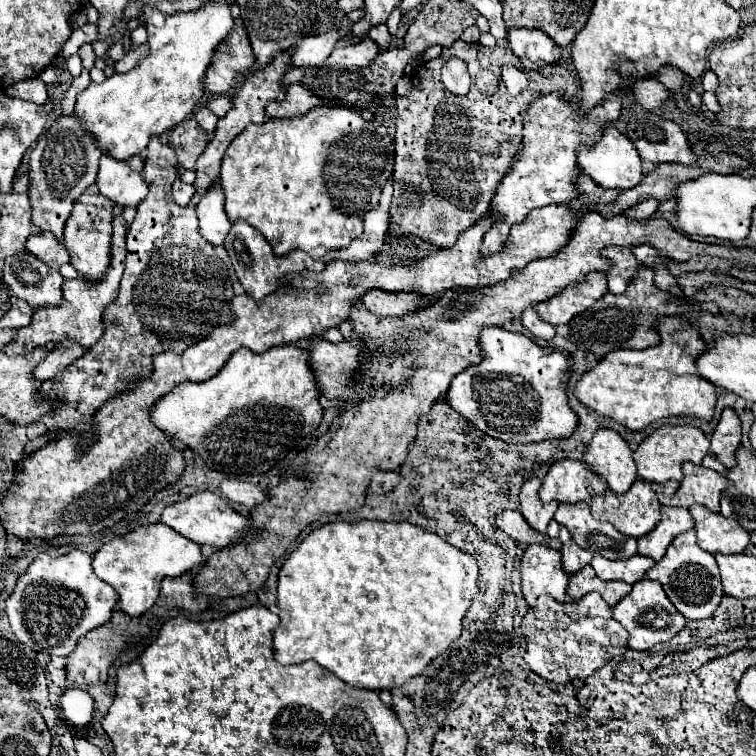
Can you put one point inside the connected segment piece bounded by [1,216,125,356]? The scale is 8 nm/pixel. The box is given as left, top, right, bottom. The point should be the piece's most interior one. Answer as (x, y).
(78, 319)

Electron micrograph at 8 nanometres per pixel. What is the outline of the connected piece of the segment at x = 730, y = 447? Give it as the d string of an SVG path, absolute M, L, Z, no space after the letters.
M725 408L711 436L711 454L725 466L735 466L735 450L741 444L741 420L735 410Z

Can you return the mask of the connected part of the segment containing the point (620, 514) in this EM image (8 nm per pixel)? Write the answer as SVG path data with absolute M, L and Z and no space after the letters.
M637 480L625 494L615 494L613 490L605 490L603 494L595 496L591 500L591 514L593 514L593 518L597 518L601 522L613 524L621 534L639 538L643 534L649 534L657 526L657 522L661 518L661 504L659 504L657 494L653 492L651 484L645 480Z

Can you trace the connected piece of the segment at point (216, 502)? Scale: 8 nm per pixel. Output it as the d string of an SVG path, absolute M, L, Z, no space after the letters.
M197 492L191 494L187 500L171 504L165 508L161 522L175 528L179 534L183 534L185 538L201 544L201 546L211 546L215 550L239 544L239 540L249 534L251 530L251 522L249 518L241 516L239 512L235 512L225 500L221 500L217 494L213 492Z

